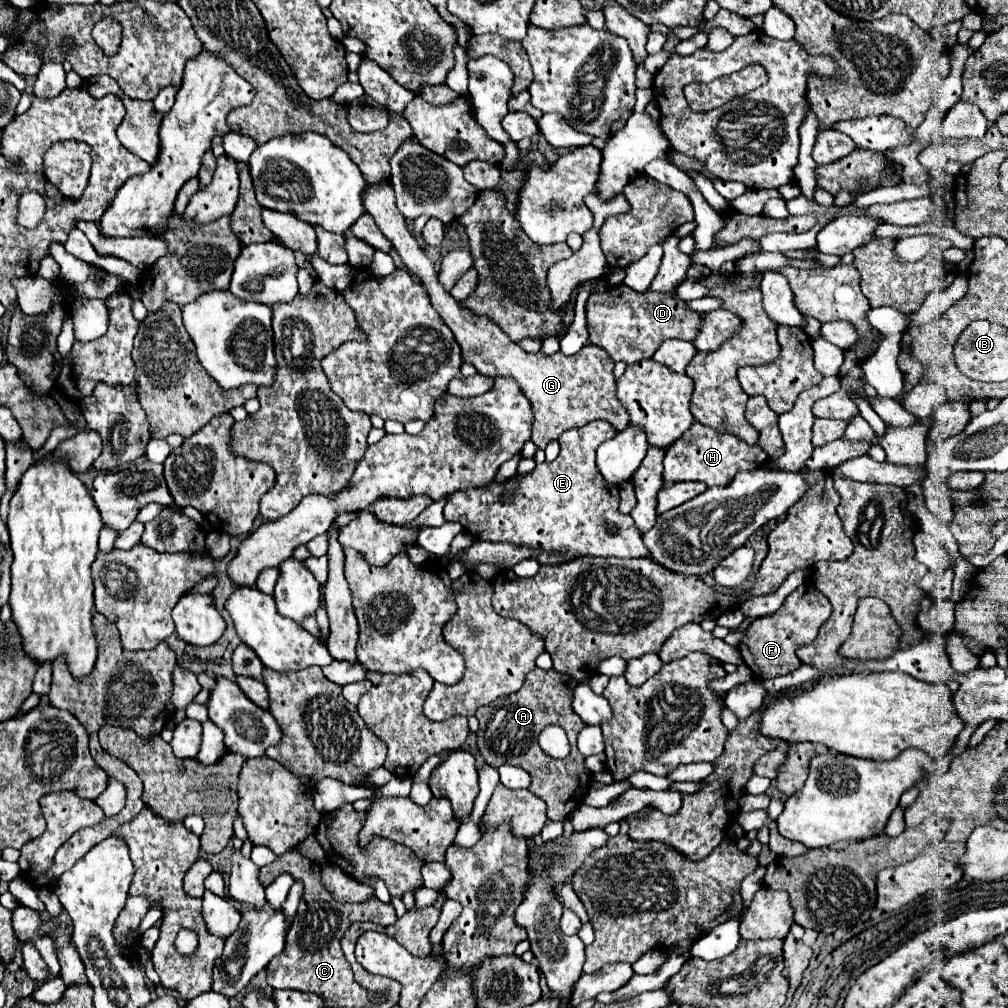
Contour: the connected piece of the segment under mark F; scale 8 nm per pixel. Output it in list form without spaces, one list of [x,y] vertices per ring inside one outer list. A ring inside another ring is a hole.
[[[802,584],[784,600],[784,604],[768,616],[756,618],[742,638],[738,646],[742,660],[746,660],[748,668],[756,678],[776,678],[788,672],[794,672],[800,666],[796,650],[818,636],[818,628],[830,618],[830,602],[818,592],[812,584]]]

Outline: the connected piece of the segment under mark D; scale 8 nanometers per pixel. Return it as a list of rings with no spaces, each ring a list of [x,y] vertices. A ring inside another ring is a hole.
[[[624,284],[612,286],[606,292],[596,292],[586,302],[586,320],[590,342],[602,346],[614,362],[636,364],[644,358],[652,358],[656,348],[668,338],[680,340],[696,340],[696,332],[700,332],[700,324],[704,318],[688,310],[688,302],[680,300],[676,290],[672,292],[636,292]]]

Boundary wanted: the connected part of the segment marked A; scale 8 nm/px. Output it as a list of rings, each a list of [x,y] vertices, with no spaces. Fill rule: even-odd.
[[[534,668],[526,680],[524,686],[506,698],[498,698],[492,704],[480,706],[476,710],[476,718],[480,720],[478,730],[478,750],[486,764],[498,768],[502,764],[524,768],[532,776],[530,792],[542,798],[548,806],[548,818],[560,820],[570,816],[570,812],[582,804],[584,794],[590,790],[592,772],[584,766],[584,756],[580,756],[576,748],[576,736],[580,734],[580,728],[586,724],[580,720],[580,716],[572,710],[572,692],[576,688],[576,680],[554,672],[554,670],[542,670]],[[546,726],[560,726],[566,730],[570,740],[570,754],[562,760],[552,758],[544,754],[544,750],[538,744],[538,736]]]

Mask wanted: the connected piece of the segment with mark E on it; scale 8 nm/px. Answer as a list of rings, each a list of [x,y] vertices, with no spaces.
[[[594,420],[578,430],[568,430],[558,438],[560,454],[556,460],[540,462],[532,472],[516,474],[504,482],[490,482],[484,488],[468,488],[450,494],[444,506],[444,518],[448,522],[462,524],[474,540],[516,544],[532,550],[562,554],[568,560],[574,560],[578,556],[644,558],[648,556],[648,550],[642,542],[642,534],[634,526],[632,516],[622,514],[618,510],[620,500],[610,494],[608,484],[604,482],[600,470],[596,468],[596,448],[616,434],[618,434],[616,428],[612,428],[604,420]]]

